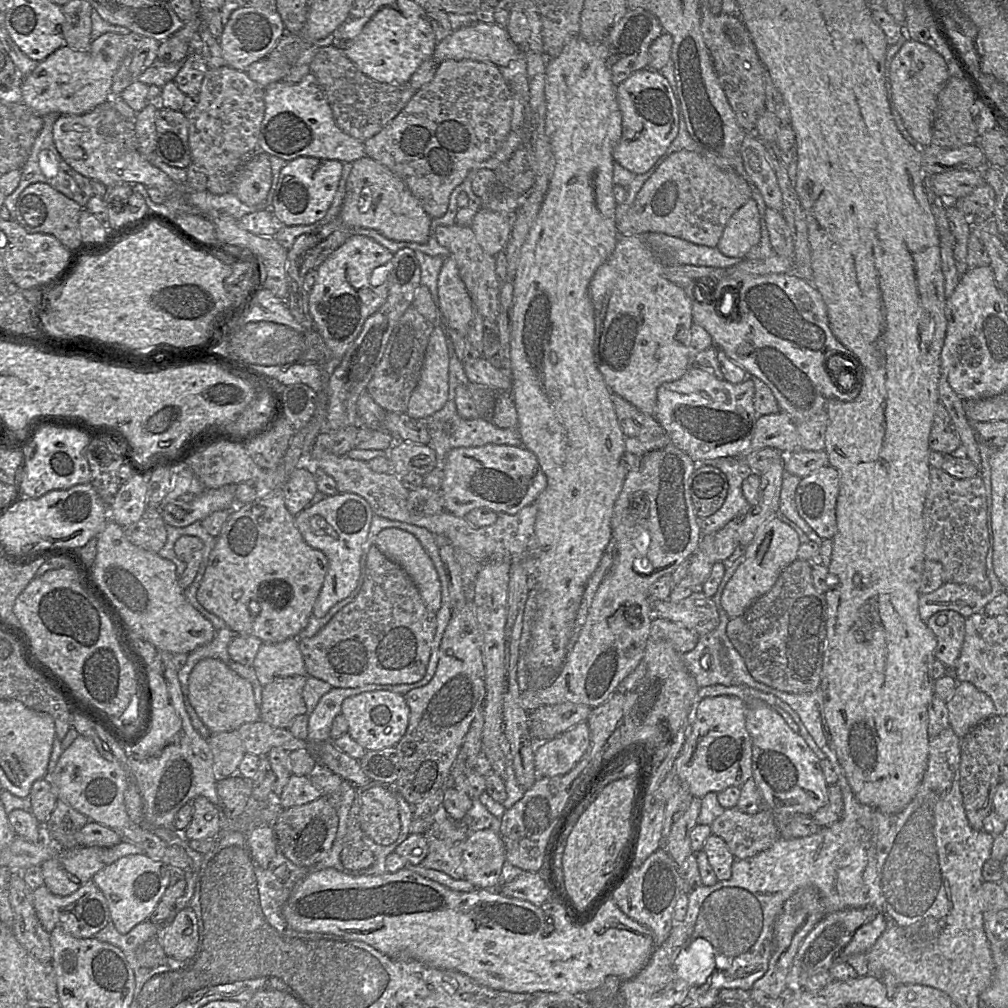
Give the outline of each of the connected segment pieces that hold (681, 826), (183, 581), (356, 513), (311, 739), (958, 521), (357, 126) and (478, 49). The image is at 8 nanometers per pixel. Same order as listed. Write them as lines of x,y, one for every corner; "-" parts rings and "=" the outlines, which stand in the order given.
693,797
689,808
671,828
666,841
666,852
680,867
686,858
692,854
690,834
696,826
696,820
701,808
701,799
=
181,536
174,544
174,552
179,560
186,564
186,569
178,579
179,586
185,591
194,581
203,557
203,543
194,536
=
337,493
311,507
306,507
294,517
295,525
304,541
313,549
325,554
328,570
313,607
312,616
324,617
330,608
347,598
357,587
360,577
360,558
374,514
368,502
353,493
=
366,684
356,688
331,688
320,698
314,710
309,714
306,741
313,747
326,741
332,741
331,726
334,718
341,714
342,702
348,697
363,692
383,690
379,685
=
930,467
930,484
924,503
923,518
926,531
924,555
926,560
943,565
945,582
966,584
986,594
991,583
986,571
989,535
986,518
986,489
980,475
958,479
942,468
=
332,45
317,48
310,62
310,73
321,86
331,108
336,125
345,134
365,142
380,132
414,96
416,90
408,83
393,85
374,81
362,74
354,64
=
475,21
472,24
463,26
456,31
452,31
445,39
438,42
432,58
440,64
446,60
476,60
481,62
491,62
498,67
505,67
519,58
524,58
524,54
511,40
506,29
493,23
486,24

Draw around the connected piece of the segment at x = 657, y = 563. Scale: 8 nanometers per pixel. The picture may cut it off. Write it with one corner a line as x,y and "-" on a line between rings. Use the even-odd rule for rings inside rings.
666,433
651,441
628,437
625,440
625,450
625,461
629,472
615,501
611,519
612,539
615,542
613,565
600,583
585,624
554,682
545,689
520,692
519,705
526,712
532,712
541,706
564,702
584,704
591,709
603,704
644,657
653,621
650,618
649,588
661,577
671,575
699,547
702,534
690,488
691,477
698,463
678,449

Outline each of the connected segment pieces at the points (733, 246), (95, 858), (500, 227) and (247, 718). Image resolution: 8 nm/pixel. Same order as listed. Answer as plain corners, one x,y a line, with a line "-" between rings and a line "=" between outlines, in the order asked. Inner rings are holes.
750,198
730,217
716,247
726,256
744,258
760,236
760,215
756,202
=
77,846
62,849
40,867
44,886
58,896
70,895
100,871
106,864
102,850
108,847
=
480,208
473,217
470,227
481,248
495,257
505,250
511,233
512,216
=
204,658
195,665
188,679
188,691
190,704
211,734
236,731
244,723
260,720
260,707
255,703
251,683
219,659

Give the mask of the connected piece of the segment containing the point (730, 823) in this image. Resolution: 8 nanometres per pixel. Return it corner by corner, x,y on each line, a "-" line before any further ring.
737,807
728,808
710,825
711,833
722,838
736,859
746,859
769,849
779,837
773,814
762,807
756,814
747,814

